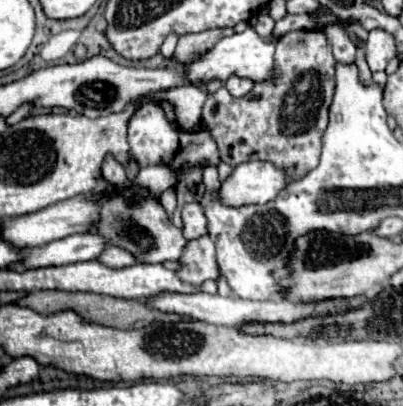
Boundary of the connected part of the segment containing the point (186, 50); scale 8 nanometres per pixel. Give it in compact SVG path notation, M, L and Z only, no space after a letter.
M209 29L209 31L201 31L201 33L181 35L171 59L175 63L187 65L187 63L195 61L199 55L203 55L205 51L209 51L221 37L223 37L223 29Z

